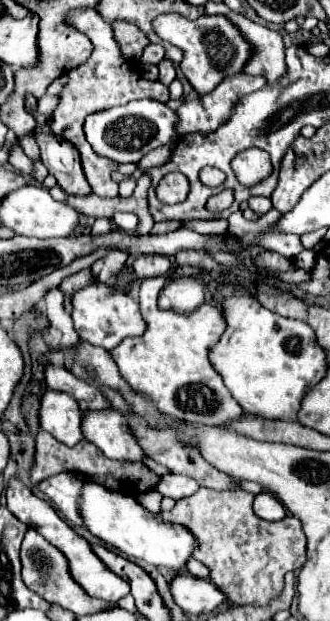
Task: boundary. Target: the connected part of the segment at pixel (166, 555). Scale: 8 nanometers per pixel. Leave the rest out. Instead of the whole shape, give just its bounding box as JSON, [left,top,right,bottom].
[81,481,197,573]

